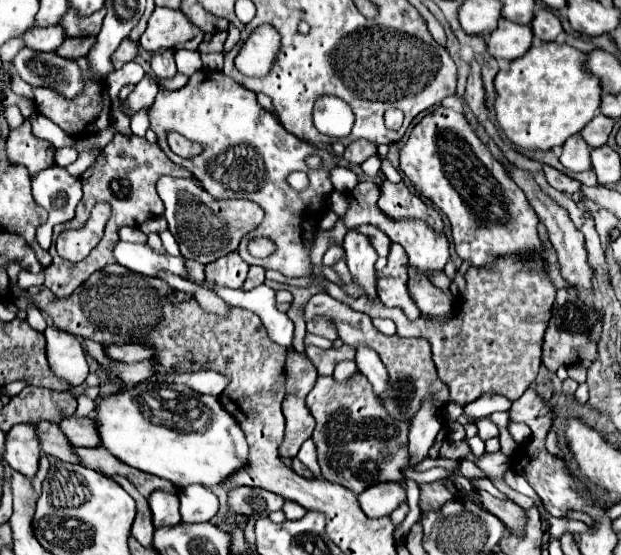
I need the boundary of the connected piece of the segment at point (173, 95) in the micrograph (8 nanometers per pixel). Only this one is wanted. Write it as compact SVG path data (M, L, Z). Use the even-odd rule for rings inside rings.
M199 70L181 90L159 90L149 118L151 130L157 134L159 146L169 156L169 160L189 168L213 198L247 198L263 208L263 222L241 240L237 250L247 264L279 270L287 278L313 274L309 254L313 248L313 236L319 228L319 220L327 212L323 208L327 206L329 194L333 192L329 172L339 162L335 154L331 154L327 148L315 148L309 142L303 142L297 136L289 134L279 122L273 122L273 114L269 110L261 108L256 93L221 72ZM169 132L179 132L189 140L201 142L205 146L203 154L193 160L179 158L167 146ZM309 154L319 154L325 162L325 168L309 170L305 166L305 156ZM293 170L303 170L309 176L311 184L307 190L295 192L287 186L285 178ZM255 236L271 238L277 244L277 250L267 258L253 258L247 252L247 241Z

